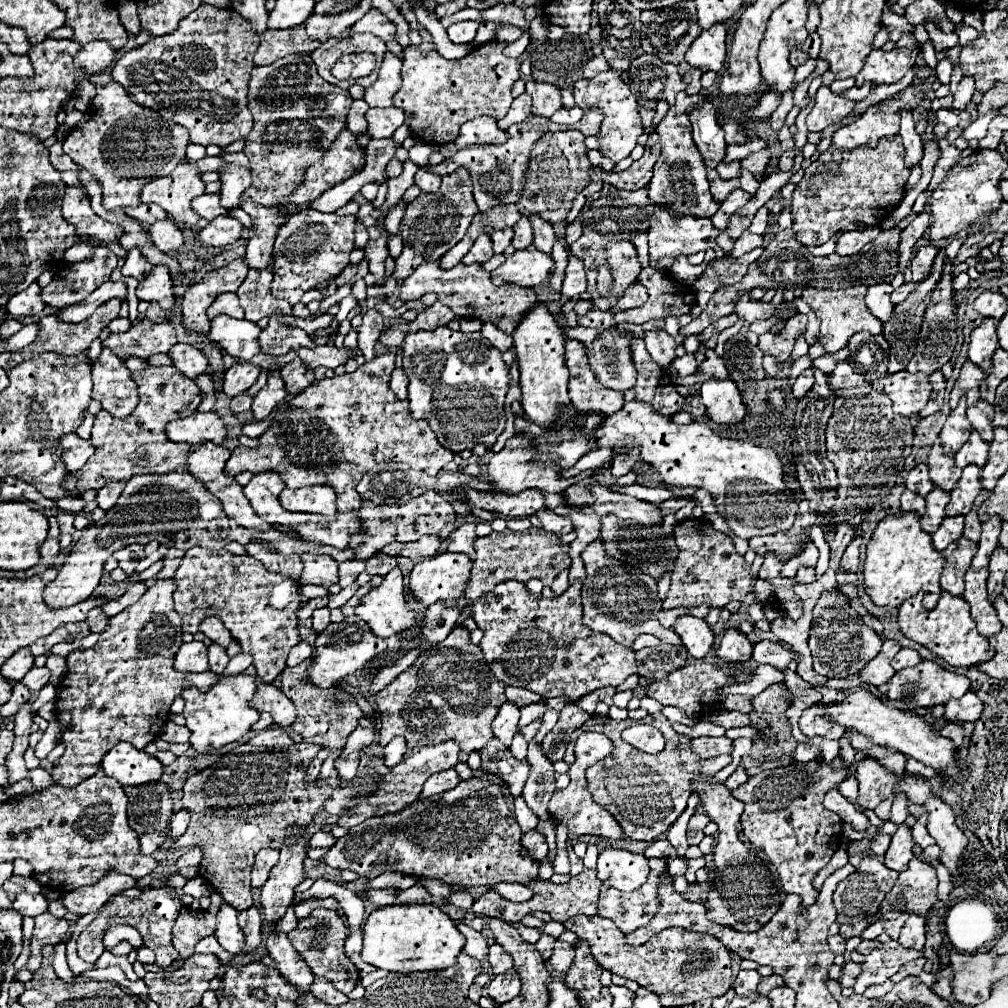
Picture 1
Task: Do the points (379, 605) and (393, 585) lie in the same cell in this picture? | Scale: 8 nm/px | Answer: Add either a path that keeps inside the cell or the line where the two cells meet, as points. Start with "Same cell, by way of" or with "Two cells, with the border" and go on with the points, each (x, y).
Same cell, by way of (393, 602)

